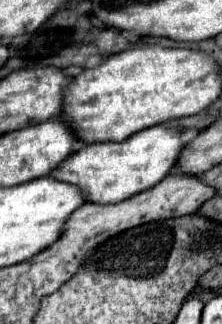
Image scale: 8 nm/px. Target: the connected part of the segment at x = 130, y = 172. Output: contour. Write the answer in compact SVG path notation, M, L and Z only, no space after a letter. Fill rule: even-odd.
M156 125L138 131L120 143L88 143L80 147L80 153L68 157L52 175L60 181L80 185L92 203L118 203L158 185L176 167L182 149L182 127Z

